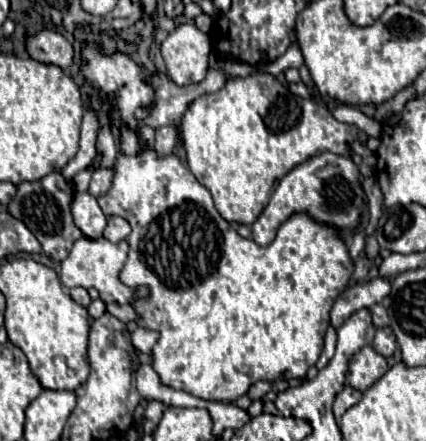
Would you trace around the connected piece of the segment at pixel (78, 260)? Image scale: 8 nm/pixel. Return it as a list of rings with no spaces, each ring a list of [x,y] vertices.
[[[85,236],[79,238],[73,244],[69,256],[61,262],[61,276],[59,276],[61,284],[65,288],[75,288],[75,286],[91,288],[91,286],[95,286],[99,290],[101,300],[105,300],[105,303],[129,304],[135,298],[147,298],[149,286],[131,288],[131,286],[127,286],[119,280],[119,272],[123,270],[125,262],[127,262],[127,250],[129,250],[129,244],[125,240],[113,244],[105,238],[97,238],[97,240],[91,240],[91,238],[85,238]]]

